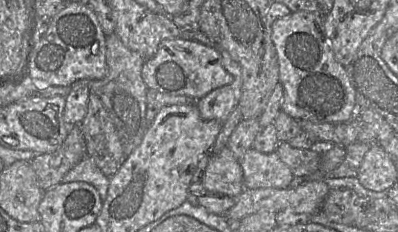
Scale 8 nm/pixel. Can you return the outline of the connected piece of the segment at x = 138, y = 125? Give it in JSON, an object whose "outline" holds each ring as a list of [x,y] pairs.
{"outline":[[[115,34],[106,37],[106,64],[107,75],[103,79],[77,80],[73,84],[86,85],[90,93],[96,94],[102,101],[106,111],[112,119],[117,135],[121,142],[125,156],[129,156],[142,142],[147,130],[146,109],[147,109],[147,86],[144,83],[141,72],[145,60],[135,51],[127,48],[120,38]]]}

